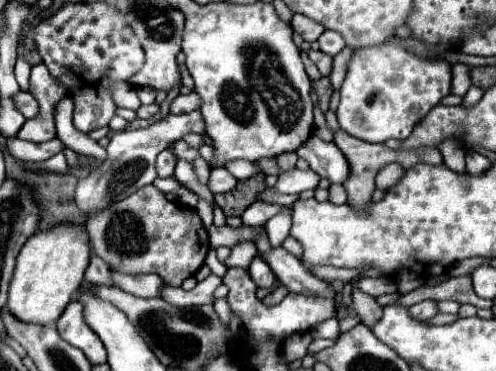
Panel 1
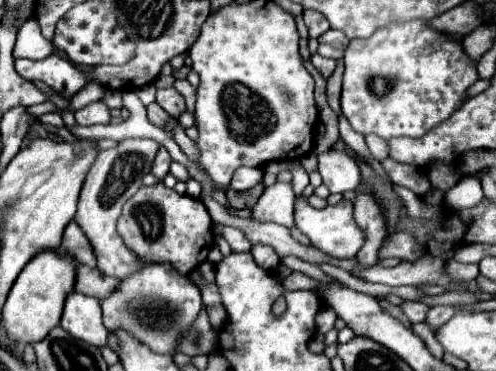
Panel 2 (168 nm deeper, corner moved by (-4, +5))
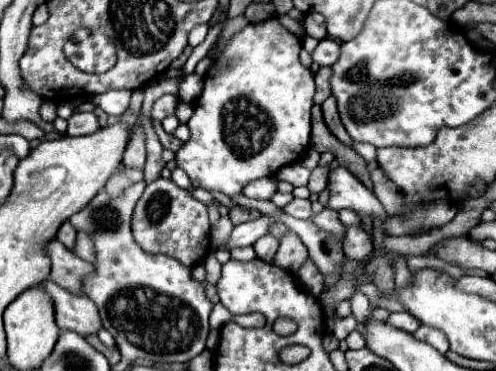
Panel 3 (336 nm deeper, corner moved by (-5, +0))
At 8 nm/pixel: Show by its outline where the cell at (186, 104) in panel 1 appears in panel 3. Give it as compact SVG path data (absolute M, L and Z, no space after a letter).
M163 95L161 99L157 99L157 101L155 101L151 117L153 117L153 119L163 121L167 115L173 115L173 113L175 113L177 103L179 103L179 99L177 99L175 95Z

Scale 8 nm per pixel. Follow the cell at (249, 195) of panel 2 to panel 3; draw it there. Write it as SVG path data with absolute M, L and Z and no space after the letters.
M231 207L229 211L229 217L233 221L233 225L239 225L239 223L245 223L245 221L253 221L257 217L261 217L261 213L257 209L245 209L245 207Z

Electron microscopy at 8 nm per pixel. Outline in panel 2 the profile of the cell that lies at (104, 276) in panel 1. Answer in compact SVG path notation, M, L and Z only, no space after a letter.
M72 220L66 230L64 230L64 238L62 238L62 248L72 254L78 262L88 264L90 268L94 268L94 252L90 242L86 240L84 232L80 230L80 226Z

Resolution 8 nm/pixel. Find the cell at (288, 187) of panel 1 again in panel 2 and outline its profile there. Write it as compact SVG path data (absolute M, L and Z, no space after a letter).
M276 182L274 186L266 188L260 196L258 204L252 208L252 218L262 222L276 222L286 228L294 226L294 192L290 184Z

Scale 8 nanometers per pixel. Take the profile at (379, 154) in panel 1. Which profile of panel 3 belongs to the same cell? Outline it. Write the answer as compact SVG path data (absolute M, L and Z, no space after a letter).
M349 227L343 243L343 253L351 259L365 259L373 251L371 235L361 227Z

